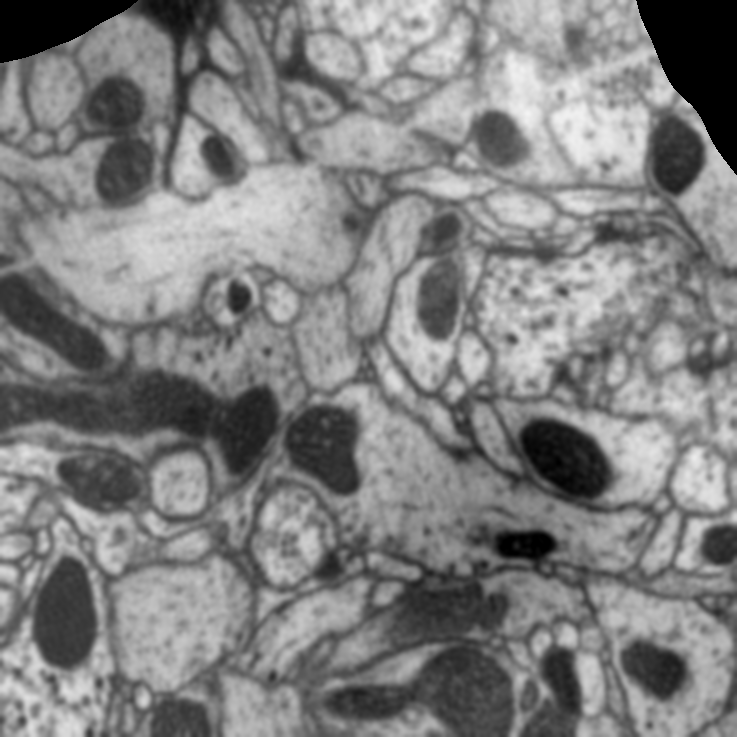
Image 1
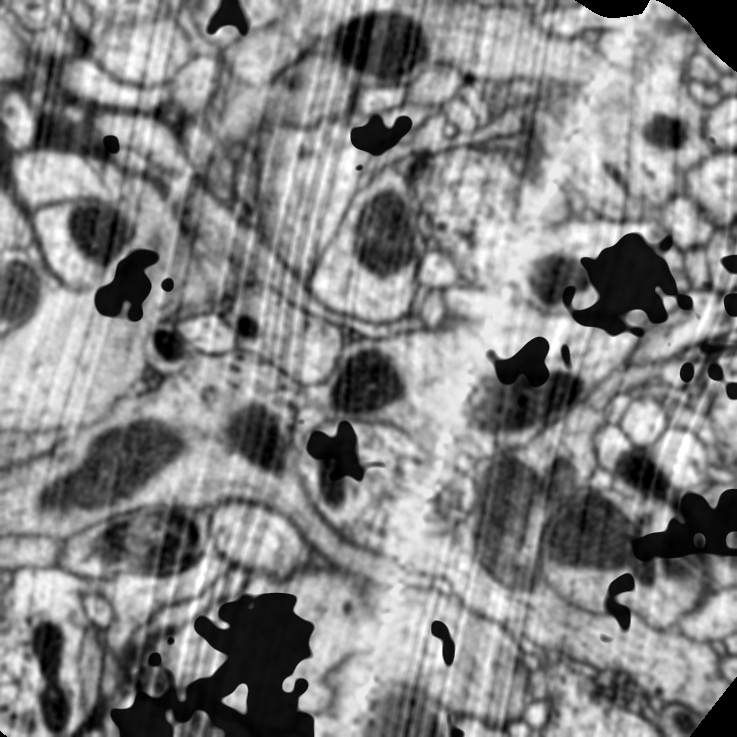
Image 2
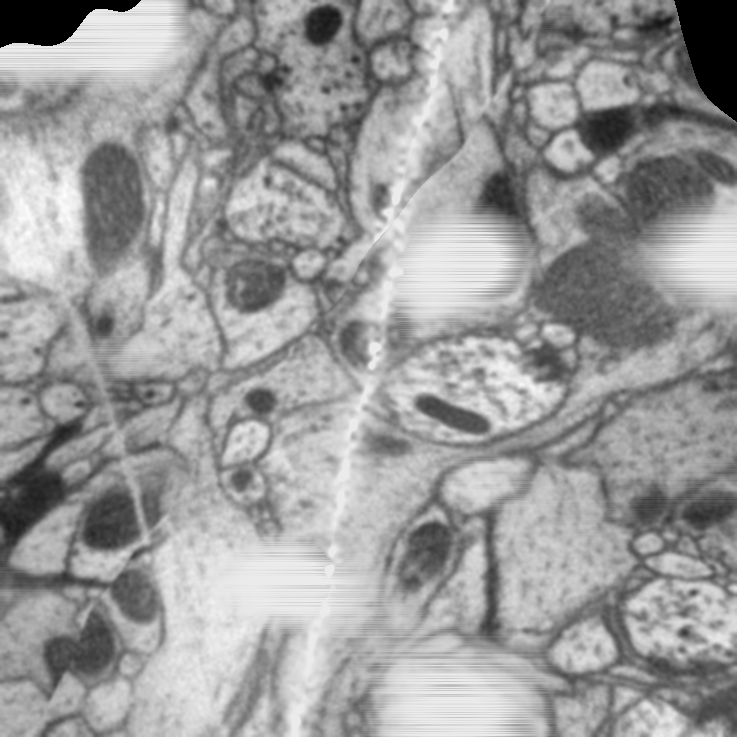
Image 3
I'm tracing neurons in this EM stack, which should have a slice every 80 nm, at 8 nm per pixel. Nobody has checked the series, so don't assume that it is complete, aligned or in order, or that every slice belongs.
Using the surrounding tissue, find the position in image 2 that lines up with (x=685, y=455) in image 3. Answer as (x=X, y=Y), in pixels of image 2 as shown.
(x=439, y=667)

